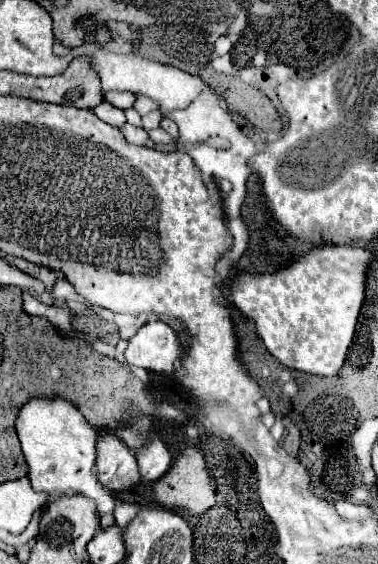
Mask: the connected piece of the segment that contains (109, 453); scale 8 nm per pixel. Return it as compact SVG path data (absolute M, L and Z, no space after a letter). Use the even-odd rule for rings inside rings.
M101 433L95 441L95 465L99 483L109 491L125 491L139 481L139 469L133 451L113 433Z

